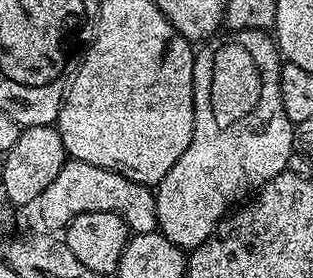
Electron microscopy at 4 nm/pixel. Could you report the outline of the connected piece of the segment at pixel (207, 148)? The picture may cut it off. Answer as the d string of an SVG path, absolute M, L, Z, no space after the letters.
M262 29L232 31L227 35L229 37L225 41L209 40L203 46L205 49L195 54L192 72L194 131L190 147L182 151L178 163L166 171L154 189L159 232L170 239L170 243L185 251L197 249L233 206L255 194L279 173L285 172L289 168L288 160L292 153L294 157L294 123L282 107L282 58L275 40Z

